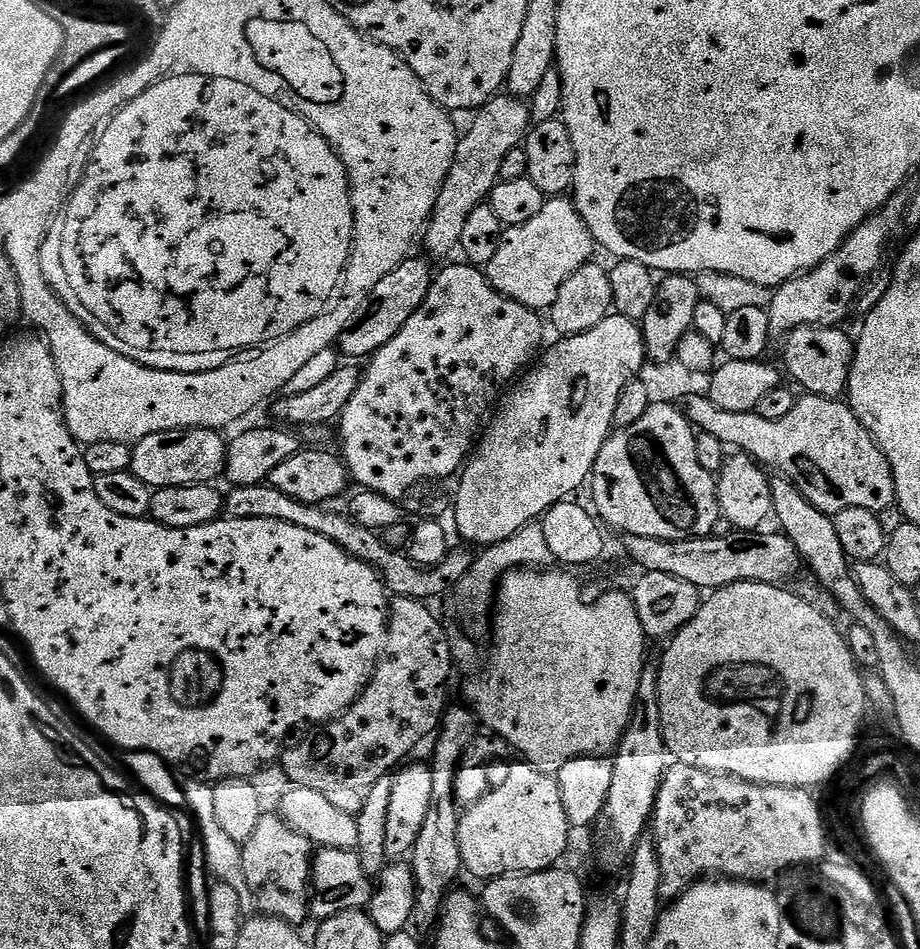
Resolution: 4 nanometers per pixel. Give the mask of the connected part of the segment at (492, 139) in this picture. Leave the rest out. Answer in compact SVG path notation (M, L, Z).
M511 94L493 96L473 116L476 117L472 125L465 132L463 129L456 141L450 174L446 174L446 182L442 182L442 194L438 194L432 217L422 233L422 244L424 240L429 257L448 256L459 249L466 218L470 218L472 211L489 199L492 187L500 180L502 158L506 158L508 151L523 145L532 124L529 105L521 97Z

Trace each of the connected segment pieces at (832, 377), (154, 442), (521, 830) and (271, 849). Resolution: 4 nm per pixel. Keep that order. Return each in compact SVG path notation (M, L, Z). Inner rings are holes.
M804 324L788 333L783 341L784 364L782 368L804 387L809 396L821 396L831 400L843 397L848 391L848 379L852 369L852 359L856 353L853 337L844 333L840 326L817 326Z
M183 428L182 430L166 430L162 434L146 434L146 438L142 438L137 444L132 445L132 466L130 471L138 478L142 478L142 482L146 482L146 486L150 489L169 488L170 486L190 486L191 484L212 484L216 482L219 476L225 475L228 466L228 445L227 439L223 440L221 433L214 428Z
M519 762L504 776L500 785L493 787L474 806L470 806L460 817L458 846L463 871L477 876L480 882L496 879L498 876L514 876L526 872L547 872L563 861L570 848L568 832L570 825L566 818L566 806L562 806L562 790L555 775L542 772L533 764Z
M279 814L261 815L258 830L240 849L242 874L254 893L256 907L263 915L273 916L293 926L300 926L310 916L310 889L314 846L290 827Z

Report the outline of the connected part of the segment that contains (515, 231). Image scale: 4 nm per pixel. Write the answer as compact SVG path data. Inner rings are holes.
M548 198L545 199L542 210L537 216L530 218L530 222L505 227L498 251L486 266L486 275L494 290L510 297L514 302L533 310L551 310L558 298L558 290L562 290L562 282L566 282L570 274L593 259L592 248L594 249L594 241L590 230L571 199Z

